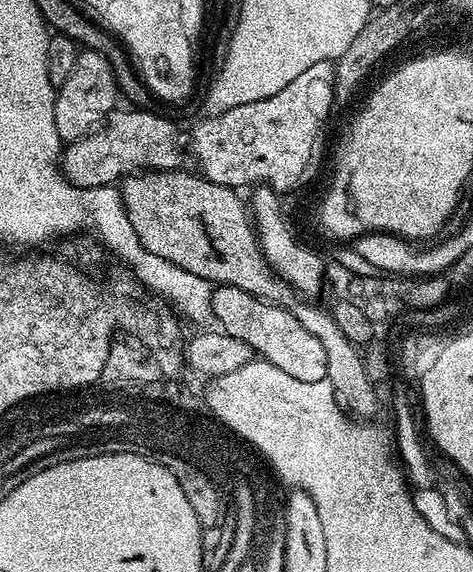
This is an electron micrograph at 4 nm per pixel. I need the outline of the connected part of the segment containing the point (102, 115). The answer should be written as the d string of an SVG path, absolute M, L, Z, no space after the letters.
M87 48L81 49L74 64L74 72L56 91L56 107L54 108L54 124L58 128L61 143L77 142L93 133L117 109L118 91L116 77L108 61L98 52Z

